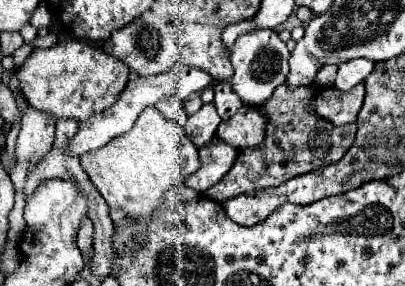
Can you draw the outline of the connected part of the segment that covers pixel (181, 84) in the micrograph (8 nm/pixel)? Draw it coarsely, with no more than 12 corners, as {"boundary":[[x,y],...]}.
{"boundary":[[188,65],[128,81],[118,101],[82,121],[70,155],[132,129],[164,97],[188,101],[212,75]]}

